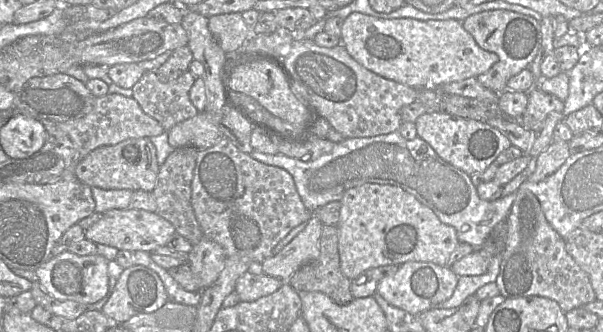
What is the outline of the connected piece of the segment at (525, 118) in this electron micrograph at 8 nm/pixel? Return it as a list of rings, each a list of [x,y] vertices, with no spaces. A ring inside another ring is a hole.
[[[535,86],[528,92],[528,104],[520,122],[532,131],[552,112],[564,113],[564,102]]]

